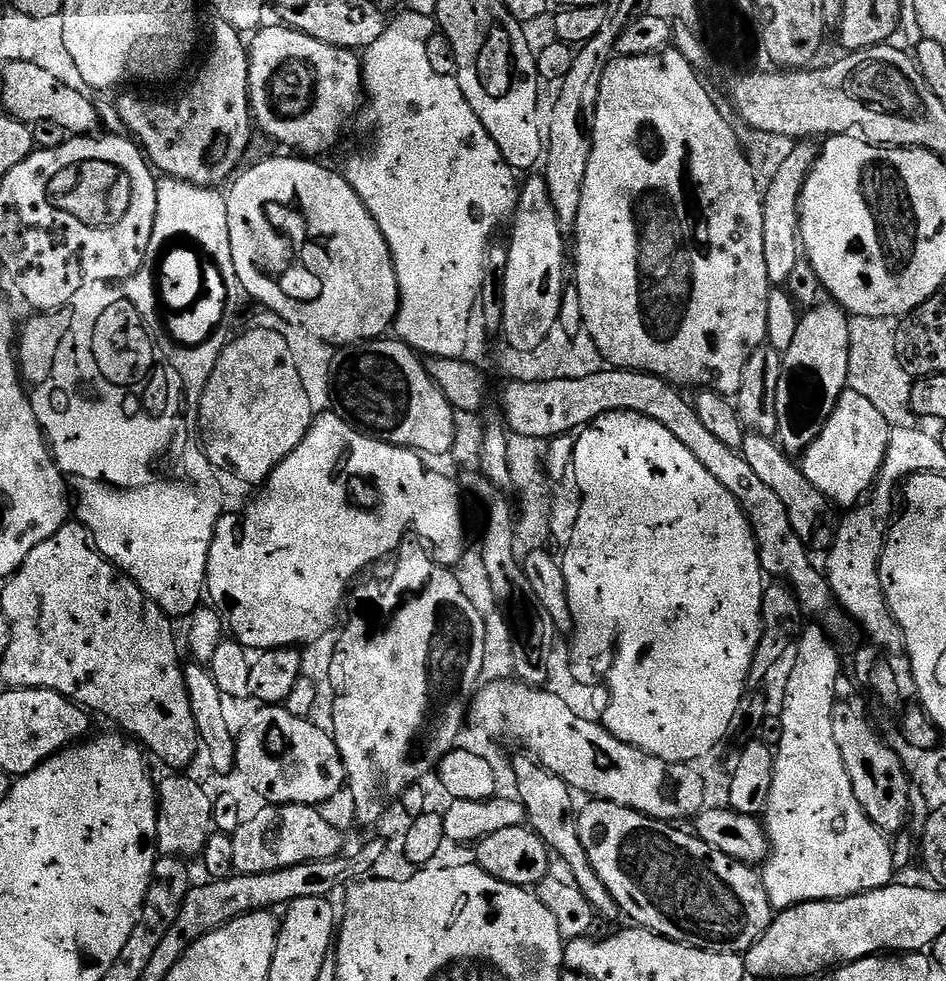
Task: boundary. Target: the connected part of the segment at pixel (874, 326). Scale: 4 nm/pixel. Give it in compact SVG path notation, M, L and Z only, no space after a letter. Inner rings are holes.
M852 316L849 322L849 376L847 387L862 394L882 413L892 428L913 427L918 417L912 412L913 377L900 364L896 353L895 319Z

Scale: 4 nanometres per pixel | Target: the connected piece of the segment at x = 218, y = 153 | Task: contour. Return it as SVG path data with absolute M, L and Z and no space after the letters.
M223 22L217 25L212 32L212 49L208 52L204 69L177 100L151 100L148 96L135 96L132 92L114 100L125 129L133 132L131 135L135 143L140 145L157 173L164 172L160 174L173 180L185 180L199 188L215 189L219 189L220 184L227 185L237 175L238 169L245 163L244 155L248 152L248 143L254 133L252 110L248 102L248 49L245 37L234 26Z

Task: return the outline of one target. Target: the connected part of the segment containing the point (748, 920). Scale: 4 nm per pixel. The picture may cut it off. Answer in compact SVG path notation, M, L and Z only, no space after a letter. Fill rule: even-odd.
M598 799L588 802L585 808L581 807L577 819L577 830L581 836L582 846L585 847L586 854L589 855L589 860L593 864L598 878L605 884L606 890L616 899L621 913L632 919L629 921L635 922L639 927L646 928L649 932L654 932L658 936L664 936L667 940L673 940L679 944L689 944L691 948L706 948L710 952L734 952L737 954L747 952L750 946L754 946L754 942L758 942L758 938L762 938L762 934L771 926L774 919L774 909L770 904L770 898L767 897L767 887L761 873L759 876L756 873L759 871L753 865L744 864L733 857L728 857L722 850L716 849L713 845L708 845L691 831L688 831L689 833L683 832L680 828L683 827L673 826L671 823L662 820L655 820L652 816L643 816L640 812L630 810L626 806L618 806L609 800Z

